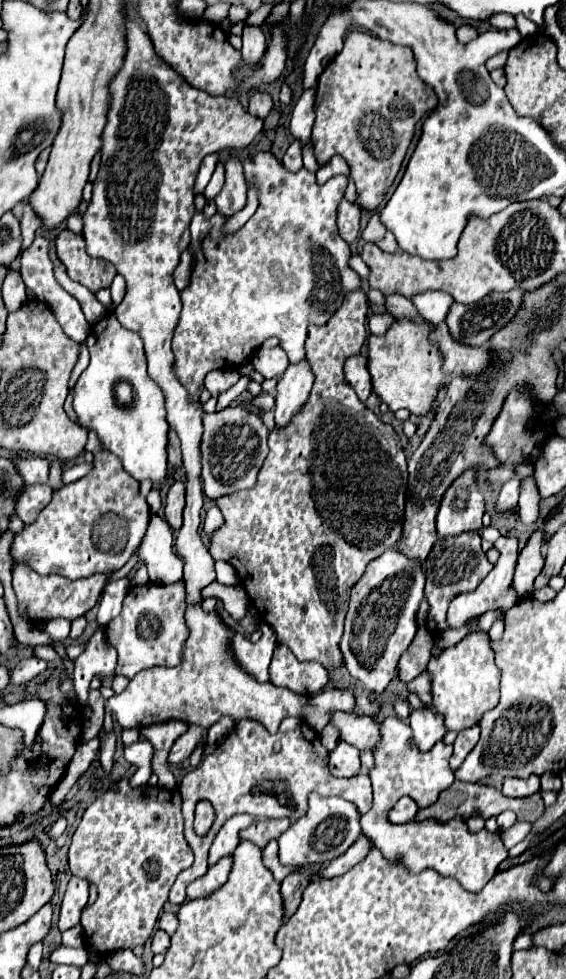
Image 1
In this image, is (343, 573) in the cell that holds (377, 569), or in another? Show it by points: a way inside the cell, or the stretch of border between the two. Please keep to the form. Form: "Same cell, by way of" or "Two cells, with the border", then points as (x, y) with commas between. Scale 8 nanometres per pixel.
Two cells, with the border (344, 628), (351, 589), (361, 580), (367, 565), (372, 560), (381, 556), (385, 551), (394, 548)

